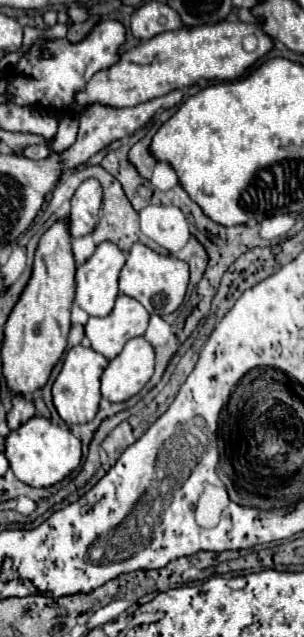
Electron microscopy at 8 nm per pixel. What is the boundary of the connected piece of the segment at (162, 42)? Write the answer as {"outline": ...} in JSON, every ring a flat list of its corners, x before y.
{"outline":[[222,20,220,24,210,24,210,26,202,24,202,26,196,26,196,28,180,28,180,30,162,32,162,34,142,42,140,46,124,52,122,58,114,66,94,74,94,78,88,82,86,90,76,94,76,102,80,106,88,106,88,104,98,102,98,104,104,104,104,106,126,108,126,106,136,106,140,102,164,96,172,90,192,86,200,78,204,78,204,80,234,80,234,78,240,78,256,60,266,56,272,50,272,46,274,46,274,42,264,32,260,20,248,22,248,24,240,22,240,20]]}

